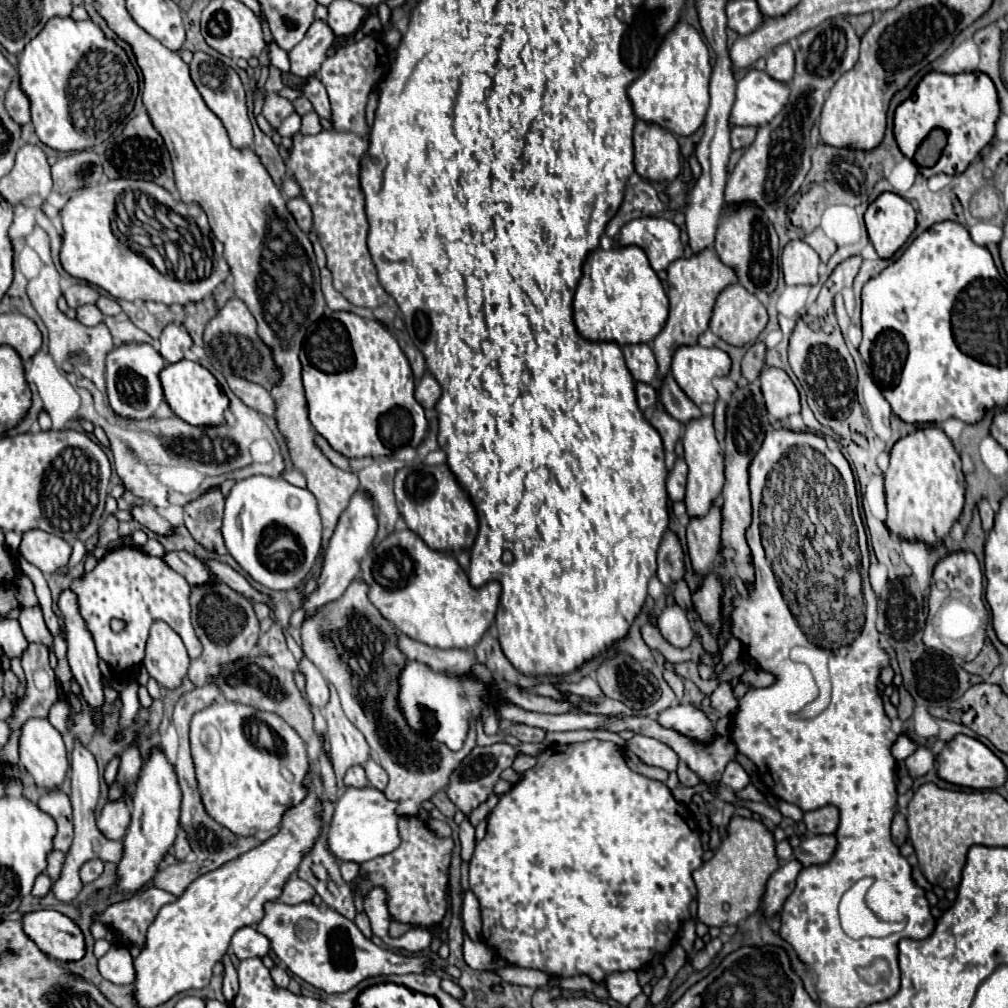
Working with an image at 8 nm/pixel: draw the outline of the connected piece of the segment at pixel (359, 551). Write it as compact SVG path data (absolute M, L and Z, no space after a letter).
M353 494L349 506L343 510L339 524L329 540L323 568L321 568L321 574L317 580L317 588L315 588L315 592L309 594L309 598L305 602L305 618L313 618L313 614L317 614L317 610L321 606L325 606L325 604L341 598L341 594L345 594L345 590L349 588L353 578L359 576L361 558L367 554L375 534L377 534L377 520L375 520L373 502L365 494Z

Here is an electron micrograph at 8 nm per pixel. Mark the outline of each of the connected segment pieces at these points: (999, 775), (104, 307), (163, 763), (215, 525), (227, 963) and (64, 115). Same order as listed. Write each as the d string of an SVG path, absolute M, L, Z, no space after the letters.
M955 736L951 742L945 744L945 748L937 754L935 758L937 762L937 774L941 780L961 786L961 788L973 788L973 790L993 790L1003 786L1005 778L1007 778L1007 770L1003 766L1003 762L977 738L969 738L969 736Z
M101 296L101 298L97 300L97 308L99 308L105 316L115 316L115 314L121 312L121 306L117 304L117 300L107 298L107 296Z
M153 750L145 760L135 794L133 794L133 814L127 836L123 840L123 858L117 864L117 880L115 892L133 892L145 886L159 872L159 864L169 854L169 848L175 844L175 836L179 830L179 808L181 808L181 790L177 784L177 776L169 760L161 750Z
M209 490L201 498L189 502L183 512L185 512L185 526L205 550L217 552L219 556L227 554L227 548L223 544L221 536L221 520L223 520L223 496L217 490Z
M225 954L221 962L223 962L223 966L225 966L223 996L225 996L227 1004L231 1004L231 1002L233 1002L233 998L235 998L235 994L237 994L237 970L233 968L233 964L231 964L231 958L229 958L229 954Z
M49 20L45 28L19 54L17 72L21 90L25 90L25 96L31 102L31 120L39 140L49 148L61 152L87 150L105 142L115 132L115 128L129 116L139 92L139 78L127 54L115 42L107 40L91 20Z

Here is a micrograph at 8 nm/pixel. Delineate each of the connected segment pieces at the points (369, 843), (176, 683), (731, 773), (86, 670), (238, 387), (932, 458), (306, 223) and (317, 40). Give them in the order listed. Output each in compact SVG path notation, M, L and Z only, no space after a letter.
M373 786L367 788L347 788L343 796L339 796L333 812L331 826L327 830L327 848L335 856L337 862L369 862L373 858L385 856L399 846L395 802L389 802L383 792Z
M157 620L151 626L145 660L143 666L147 668L149 676L159 682L159 686L175 690L181 686L183 678L189 670L189 654L179 638L165 622Z
M733 760L733 762L729 762L727 768L723 770L721 782L723 782L725 786L729 786L731 790L739 792L739 790L743 790L751 780L749 780L749 774L743 770L743 766Z
M71 588L63 590L59 600L57 600L57 606L61 610L61 628L65 632L65 642L67 642L67 662L69 662L69 668L73 672L73 678L79 682L81 686L81 692L85 696L85 700L97 710L97 724L101 722L101 714L99 714L99 708L103 704L103 686L101 686L101 672L99 672L99 656L97 656L97 650L95 650L95 642L93 642L93 636L89 634L87 626L85 626L85 620L81 618L79 614L79 606L77 606L77 594L73 594Z
M229 376L227 382L229 382L229 388L235 392L235 396L237 396L245 406L257 410L259 414L275 416L277 404L273 402L273 396L271 396L265 388L261 388L259 384L247 382L247 380L243 380L243 378L237 378L237 376Z
M935 426L917 430L915 434L901 438L891 448L891 462L885 472L885 494L887 494L887 510L889 510L885 526L889 528L889 532L895 532L901 540L923 542L927 548L931 548L951 532L951 526L959 520L963 512L965 478L961 472L961 458L943 430Z
M303 196L293 198L293 200L287 204L287 208L289 208L291 214L295 216L299 228L309 234L311 228L313 228L313 212L311 212L311 206L305 202L305 198L303 198Z
M315 20L307 30L305 38L289 52L291 74L295 76L311 76L323 64L327 50L333 46L335 34L325 20Z

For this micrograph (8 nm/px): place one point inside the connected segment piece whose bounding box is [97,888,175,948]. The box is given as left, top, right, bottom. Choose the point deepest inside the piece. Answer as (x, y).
(131, 918)

